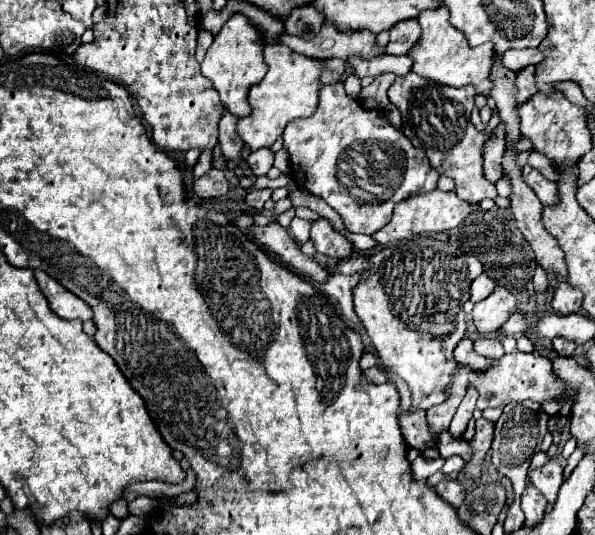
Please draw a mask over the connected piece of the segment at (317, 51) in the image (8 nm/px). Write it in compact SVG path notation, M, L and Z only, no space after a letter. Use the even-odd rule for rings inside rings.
M323 25L323 29L319 31L319 35L315 35L313 41L303 41L299 37L283 33L281 43L307 57L323 57L323 59L339 57L345 61L345 71L351 71L349 57L353 57L353 55L371 59L371 57L385 53L385 49L379 49L375 45L373 33L369 33L369 31L339 33L333 25Z

